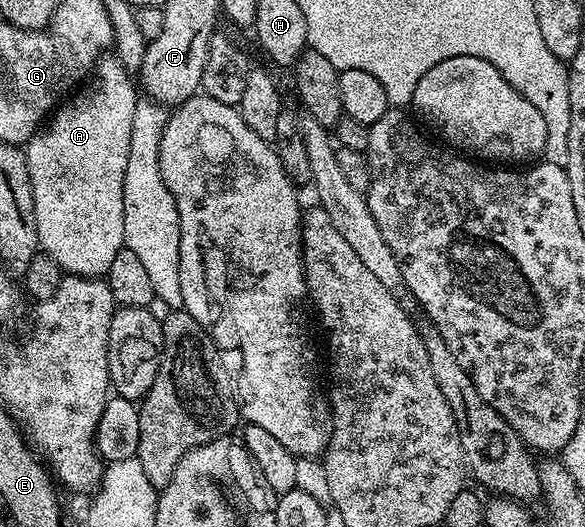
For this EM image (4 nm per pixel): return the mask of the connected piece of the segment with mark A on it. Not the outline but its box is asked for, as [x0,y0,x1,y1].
[25,56,141,278]

